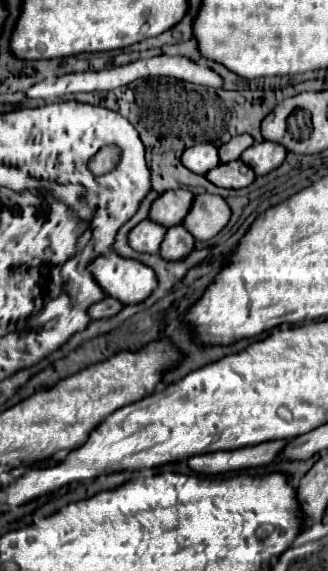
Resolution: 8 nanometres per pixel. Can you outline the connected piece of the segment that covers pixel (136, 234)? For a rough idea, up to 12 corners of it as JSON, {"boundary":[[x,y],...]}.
{"boundary":[[142,221],[128,233],[128,243],[140,253],[158,253],[168,229]]}

